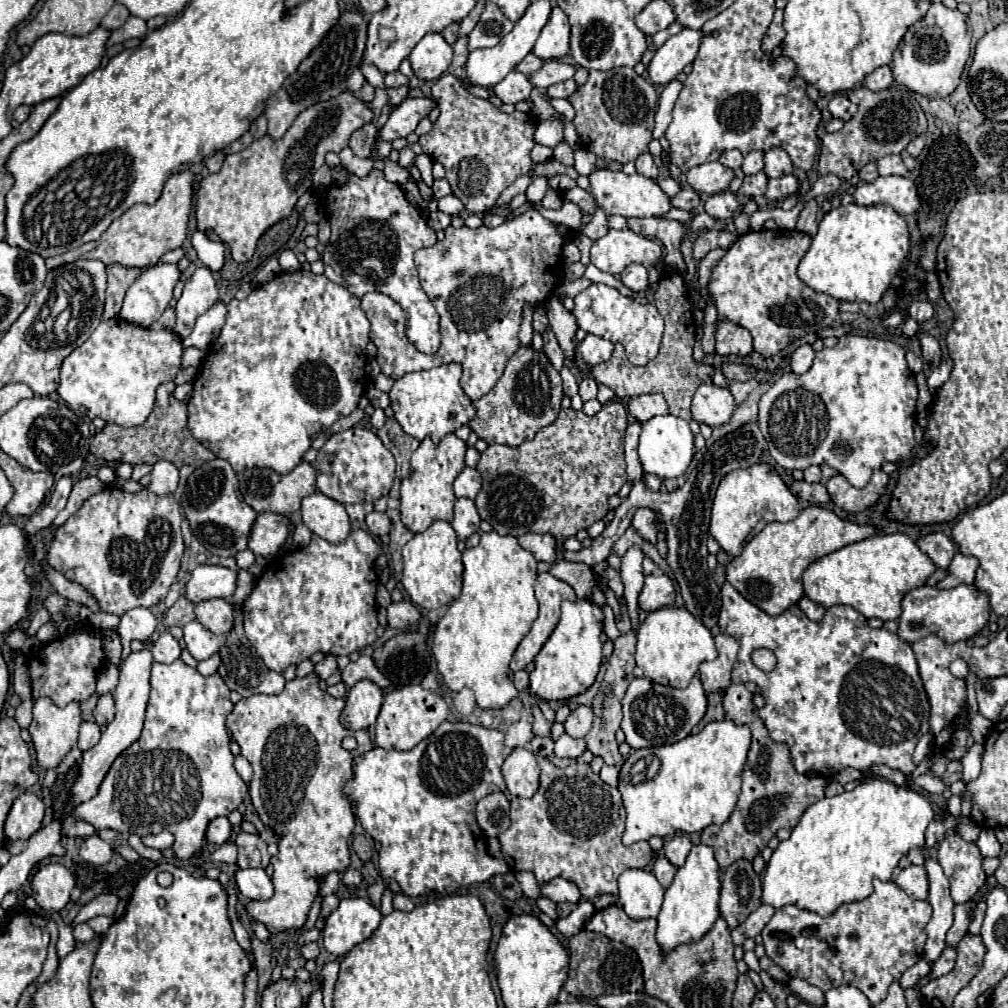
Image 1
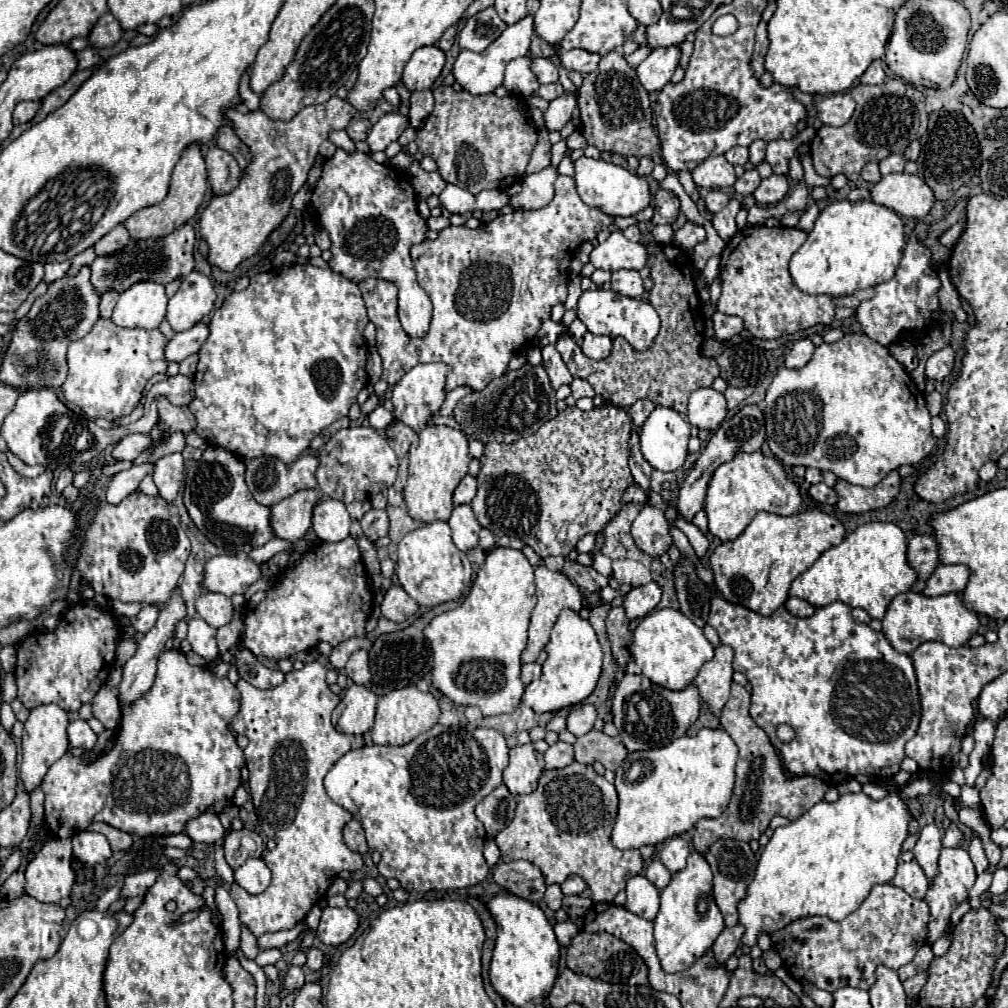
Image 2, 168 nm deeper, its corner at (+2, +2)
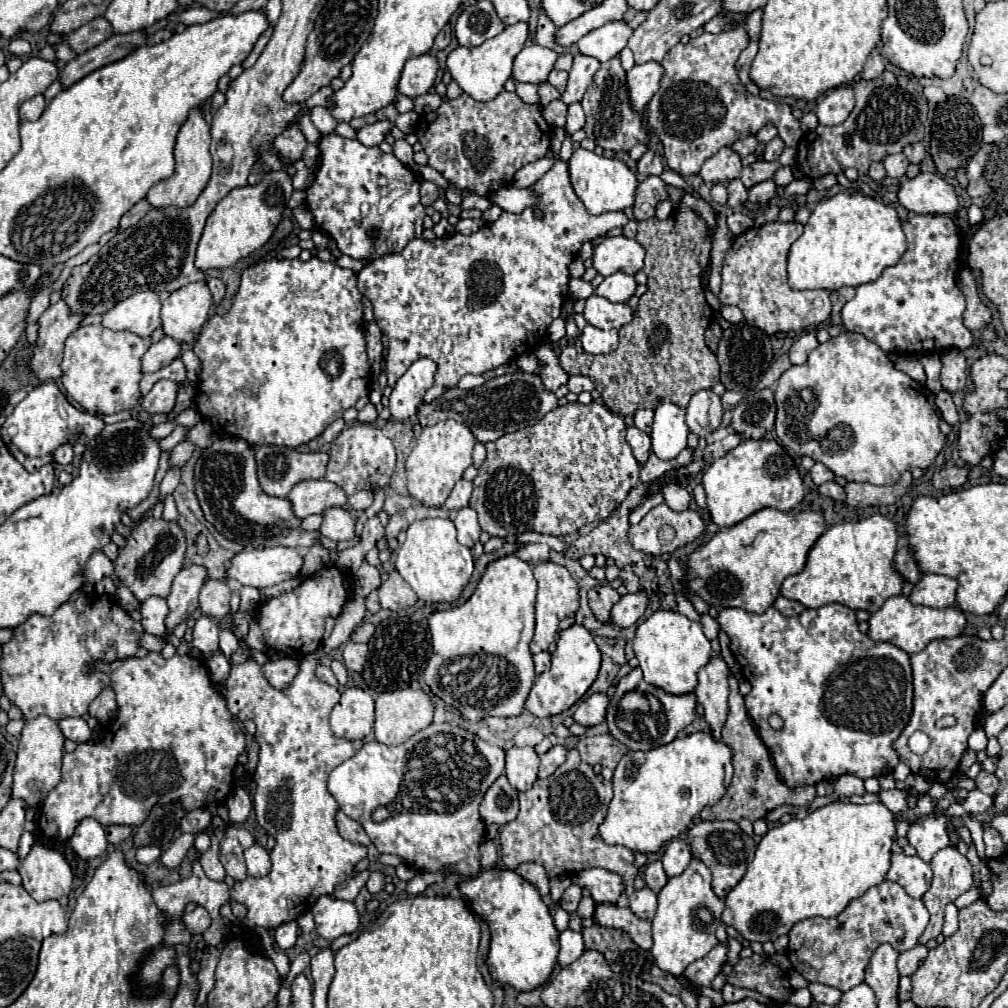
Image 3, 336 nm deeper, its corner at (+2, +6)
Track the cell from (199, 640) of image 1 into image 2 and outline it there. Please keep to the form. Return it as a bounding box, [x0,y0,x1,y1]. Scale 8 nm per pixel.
[187,618,219,660]

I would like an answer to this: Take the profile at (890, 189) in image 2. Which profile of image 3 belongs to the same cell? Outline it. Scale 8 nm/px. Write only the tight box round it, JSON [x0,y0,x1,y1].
[897,172,959,214]

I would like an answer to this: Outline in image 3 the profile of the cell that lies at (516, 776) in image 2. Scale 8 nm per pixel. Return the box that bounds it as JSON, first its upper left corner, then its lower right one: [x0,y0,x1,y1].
[505,748,539,790]

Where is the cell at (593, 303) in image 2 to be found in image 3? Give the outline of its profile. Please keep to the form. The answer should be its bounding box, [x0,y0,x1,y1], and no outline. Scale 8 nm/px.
[583,294,633,330]

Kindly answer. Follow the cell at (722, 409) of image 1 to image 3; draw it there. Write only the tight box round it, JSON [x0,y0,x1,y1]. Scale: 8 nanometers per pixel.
[687,390,723,438]

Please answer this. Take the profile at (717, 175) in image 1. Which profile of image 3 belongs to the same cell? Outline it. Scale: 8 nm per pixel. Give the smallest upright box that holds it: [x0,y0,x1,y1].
[699,148,741,184]

